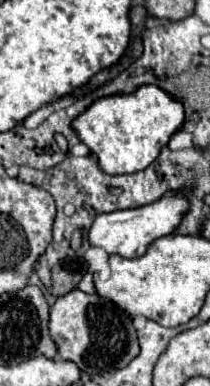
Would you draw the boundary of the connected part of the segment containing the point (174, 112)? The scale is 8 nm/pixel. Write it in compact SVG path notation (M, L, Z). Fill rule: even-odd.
M141 85L133 93L107 95L93 101L71 127L89 151L97 157L99 169L107 175L137 173L149 167L167 145L171 135L183 125L183 105L155 85Z

